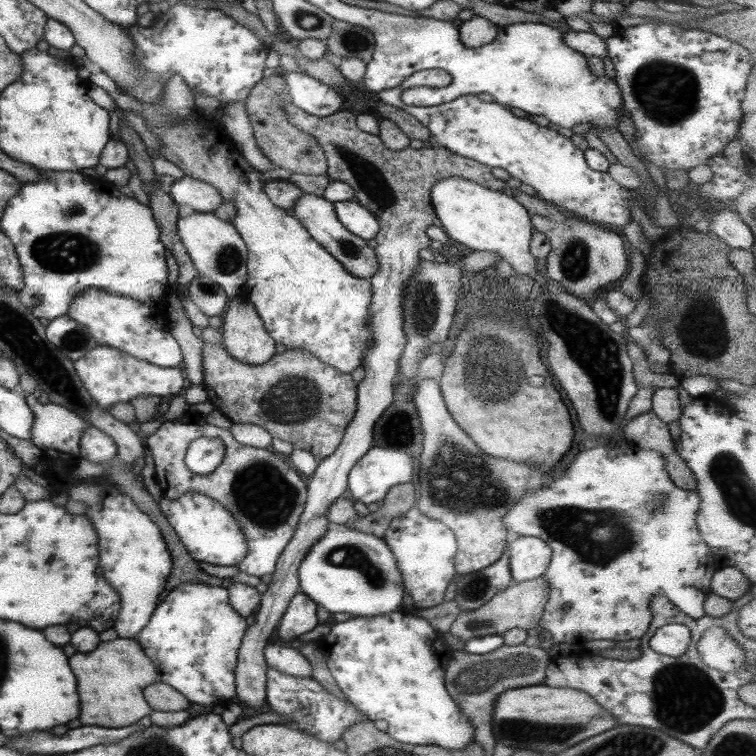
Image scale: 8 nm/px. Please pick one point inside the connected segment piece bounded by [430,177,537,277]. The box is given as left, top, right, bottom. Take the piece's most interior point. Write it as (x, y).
(472, 216)

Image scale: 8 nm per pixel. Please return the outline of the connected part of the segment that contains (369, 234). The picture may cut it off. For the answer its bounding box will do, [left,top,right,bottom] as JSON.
[333,201,379,240]

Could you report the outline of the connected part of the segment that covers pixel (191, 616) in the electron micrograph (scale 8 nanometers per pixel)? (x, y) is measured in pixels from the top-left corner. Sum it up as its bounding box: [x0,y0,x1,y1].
[135,582,247,706]

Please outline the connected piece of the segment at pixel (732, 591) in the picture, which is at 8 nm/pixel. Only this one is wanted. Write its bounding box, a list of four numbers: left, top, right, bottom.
[710,567,750,601]

